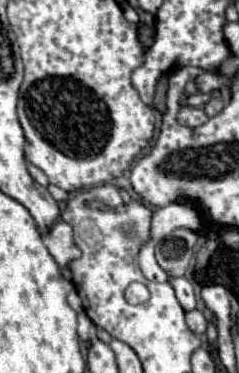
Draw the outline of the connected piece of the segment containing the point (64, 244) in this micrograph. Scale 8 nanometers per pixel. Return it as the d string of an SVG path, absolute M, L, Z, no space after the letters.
M58 221L50 233L42 235L42 241L60 267L68 267L70 261L80 257L80 249L74 243L72 227L64 221Z

